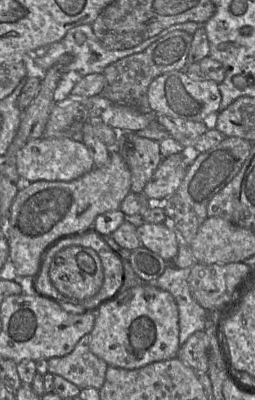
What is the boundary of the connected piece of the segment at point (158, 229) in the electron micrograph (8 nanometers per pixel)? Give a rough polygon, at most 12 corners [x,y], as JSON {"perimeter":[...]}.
{"perimeter":[[138,223],[142,246],[167,263],[178,253],[174,228]]}

